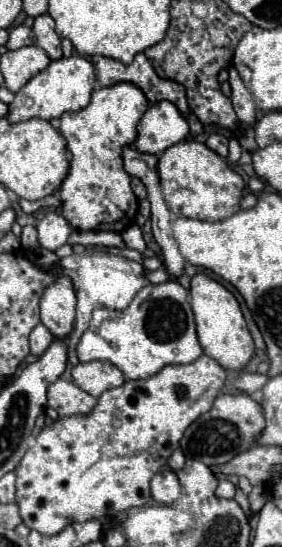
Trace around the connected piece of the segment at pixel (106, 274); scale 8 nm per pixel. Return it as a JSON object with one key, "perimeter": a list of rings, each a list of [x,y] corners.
{"perimeter":[[[93,252],[87,256],[81,256],[77,262],[75,270],[63,268],[63,274],[73,278],[75,284],[75,294],[77,297],[76,318],[72,332],[68,337],[68,361],[73,365],[79,363],[76,346],[85,330],[89,327],[90,317],[92,317],[93,309],[100,306],[107,306],[113,310],[125,310],[125,306],[129,306],[129,302],[133,300],[133,296],[145,286],[147,276],[145,276],[145,268],[139,262],[127,260],[123,256],[117,254],[107,254],[107,252]]]}

